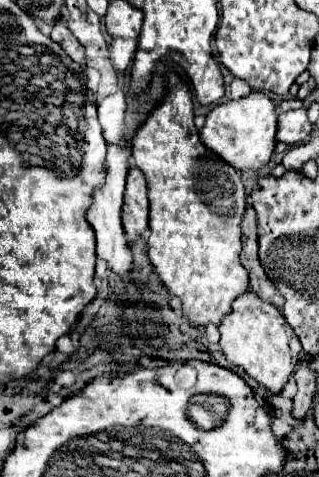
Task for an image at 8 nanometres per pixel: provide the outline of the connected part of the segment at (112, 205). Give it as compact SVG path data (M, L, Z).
M109 146L107 152L107 180L103 184L101 190L95 192L93 196L93 204L87 212L87 222L91 224L91 228L95 230L97 236L97 256L101 260L107 262L109 270L115 272L117 276L125 276L131 272L133 268L133 254L131 248L125 240L125 232L121 226L121 204L123 204L123 190L125 190L125 176L127 176L127 158L129 158L129 148L117 148L117 146Z

